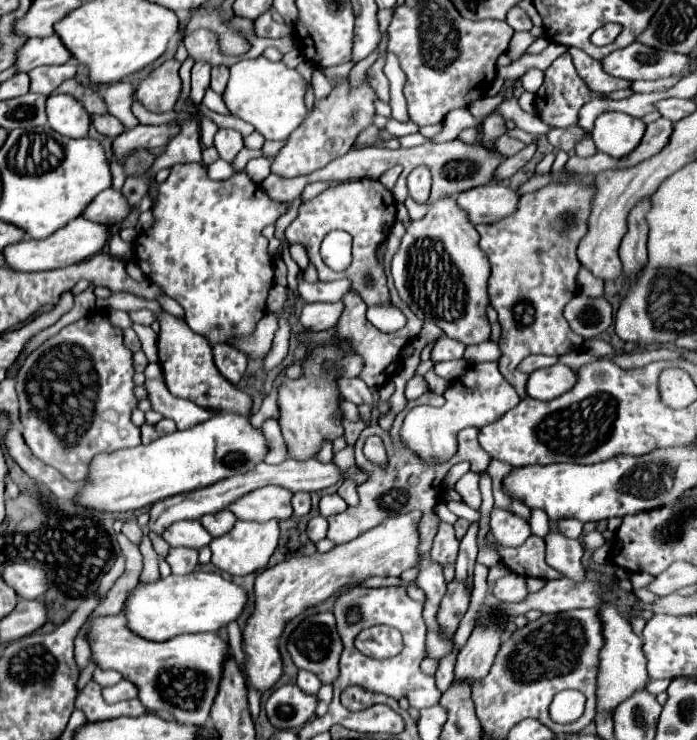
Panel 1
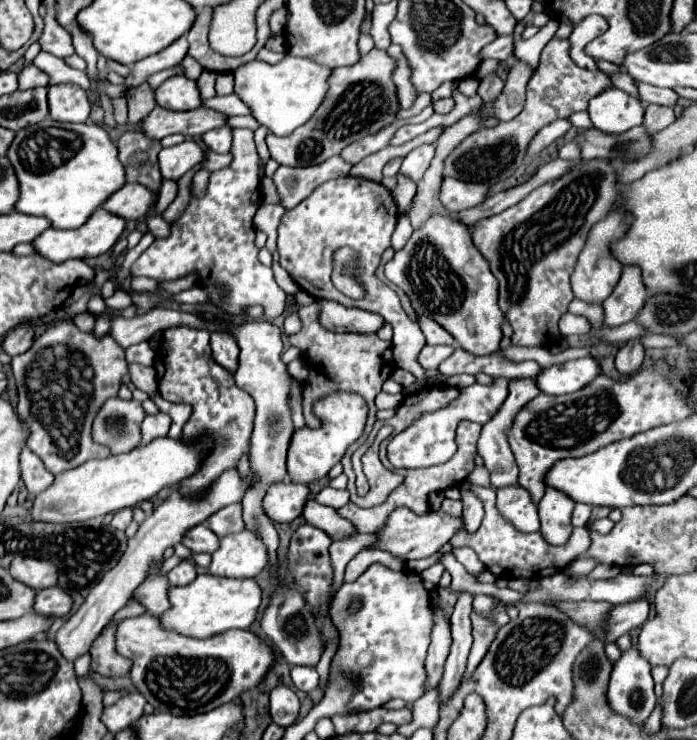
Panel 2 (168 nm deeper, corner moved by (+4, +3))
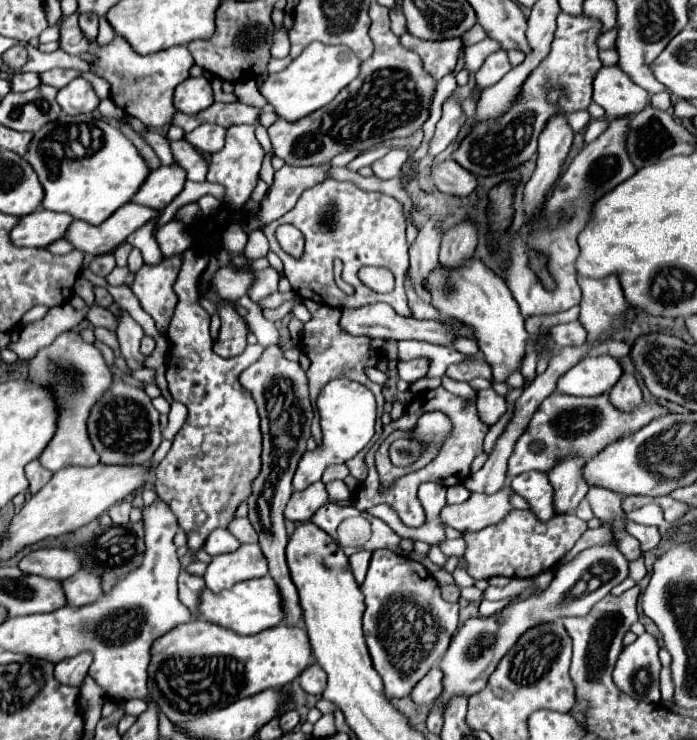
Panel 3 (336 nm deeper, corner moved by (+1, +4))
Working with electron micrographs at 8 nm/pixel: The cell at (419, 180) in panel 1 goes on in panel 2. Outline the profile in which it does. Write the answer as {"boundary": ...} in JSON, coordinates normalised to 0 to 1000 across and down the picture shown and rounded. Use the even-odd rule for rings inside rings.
{"boundary":[[[624,192],[621,195],[607,195],[607,197],[595,200],[587,211],[581,211],[578,224],[575,224],[572,232],[584,235],[595,246],[601,246],[610,227],[615,227],[615,219],[621,216],[621,211],[624,211]]]}

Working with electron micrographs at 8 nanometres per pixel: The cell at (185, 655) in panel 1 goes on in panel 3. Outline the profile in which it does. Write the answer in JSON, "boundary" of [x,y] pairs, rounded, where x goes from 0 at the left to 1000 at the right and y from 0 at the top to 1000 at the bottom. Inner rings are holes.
{"boundary":[[[275,836],[273,842],[255,845],[241,855],[235,855],[232,861],[221,864],[215,885],[218,891],[212,901],[212,936],[227,953],[227,958],[247,977],[258,977],[264,972],[278,972],[281,966],[293,966],[298,961],[313,961],[316,955],[327,955],[341,945],[367,939],[382,931],[399,931],[422,920],[445,899],[445,869],[433,847],[396,845],[367,858],[344,861],[304,842],[293,842],[290,836]]]}

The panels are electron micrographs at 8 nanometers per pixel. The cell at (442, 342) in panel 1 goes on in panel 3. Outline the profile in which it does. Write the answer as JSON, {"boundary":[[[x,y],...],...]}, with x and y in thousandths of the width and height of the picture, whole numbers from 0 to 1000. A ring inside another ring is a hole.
{"boundary":[[[611,482],[577,488],[577,491],[571,491],[571,509],[580,512],[582,518],[594,518],[614,504],[614,496],[617,496],[617,485],[611,485]]]}

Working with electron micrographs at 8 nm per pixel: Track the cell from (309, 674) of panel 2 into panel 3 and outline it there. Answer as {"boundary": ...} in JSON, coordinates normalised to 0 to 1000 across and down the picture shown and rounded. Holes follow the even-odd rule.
{"boundary":[[[453,896],[439,901],[439,907],[428,918],[430,918],[430,928],[448,939],[459,939],[465,931],[465,923],[468,923],[468,912],[465,912],[462,901]]]}

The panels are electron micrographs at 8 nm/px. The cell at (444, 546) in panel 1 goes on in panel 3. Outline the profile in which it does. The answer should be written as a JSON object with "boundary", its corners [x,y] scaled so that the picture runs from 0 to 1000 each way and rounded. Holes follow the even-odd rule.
{"boundary":[[[735,688],[717,707],[666,723],[666,755],[671,758],[671,774],[680,782],[700,782],[709,777],[769,780],[792,769],[824,739],[841,715],[841,704],[826,696],[795,696],[786,707],[772,707],[760,691]]]}

